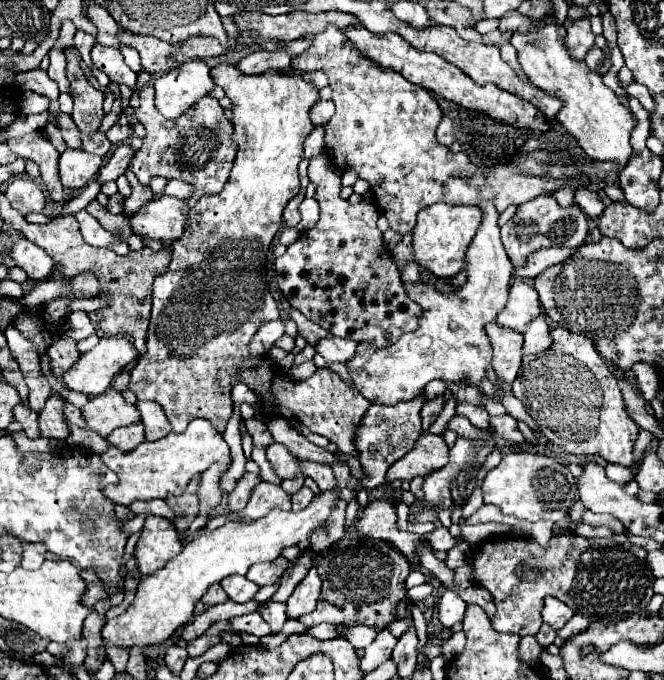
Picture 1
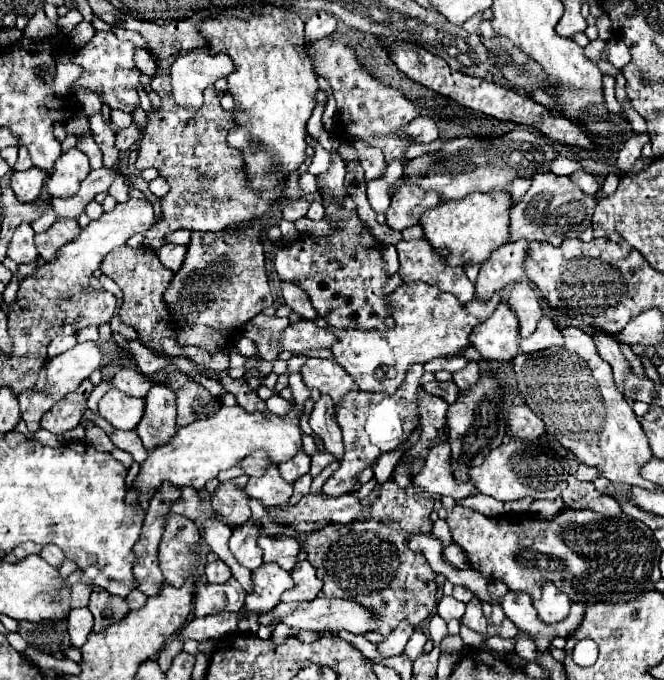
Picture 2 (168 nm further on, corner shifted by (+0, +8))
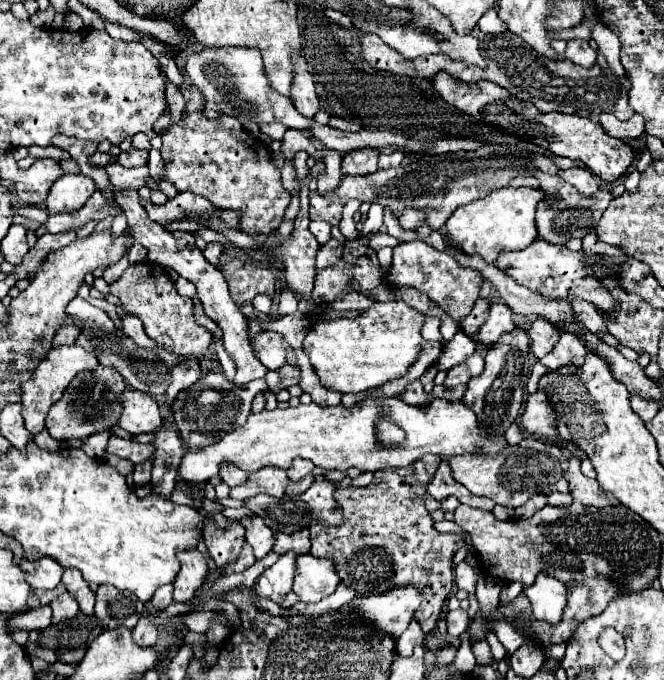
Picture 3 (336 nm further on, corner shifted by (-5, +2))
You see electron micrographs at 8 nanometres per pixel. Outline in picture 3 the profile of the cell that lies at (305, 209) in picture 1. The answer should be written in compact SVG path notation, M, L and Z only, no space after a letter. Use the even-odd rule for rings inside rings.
M322 220L310 222L310 232L316 236L316 240L320 244L326 244L330 240L330 230L332 230L332 226L328 222L322 222Z

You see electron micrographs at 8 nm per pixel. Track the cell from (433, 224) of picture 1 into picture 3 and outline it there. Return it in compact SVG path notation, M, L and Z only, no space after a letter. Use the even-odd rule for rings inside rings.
M500 188L492 190L486 198L468 202L456 210L444 224L446 238L452 240L452 246L462 250L468 256L480 256L486 262L496 262L496 258L506 250L524 250L534 242L536 224L534 212L536 204L544 198L542 190L534 188Z

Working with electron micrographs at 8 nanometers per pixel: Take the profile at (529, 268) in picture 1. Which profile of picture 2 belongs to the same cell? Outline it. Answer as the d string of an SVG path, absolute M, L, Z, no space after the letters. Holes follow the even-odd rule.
M525 240L517 242L507 242L505 246L497 248L489 260L481 266L479 278L475 282L477 300L491 300L493 292L499 292L505 288L509 282L523 282L525 272L523 272L523 260L527 254L527 244Z

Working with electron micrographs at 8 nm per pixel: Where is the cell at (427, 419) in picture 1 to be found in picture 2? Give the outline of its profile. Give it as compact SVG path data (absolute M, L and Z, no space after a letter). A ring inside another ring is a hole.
M433 380L433 382L423 384L423 388L425 388L425 392L443 398L447 404L453 404L453 400L459 396L459 388L455 388L453 382L437 382L437 380Z

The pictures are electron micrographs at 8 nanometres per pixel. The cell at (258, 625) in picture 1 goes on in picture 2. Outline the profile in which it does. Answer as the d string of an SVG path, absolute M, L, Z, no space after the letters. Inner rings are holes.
M317 596L311 602L289 602L289 604L279 604L275 610L271 610L269 614L261 616L261 624L269 624L273 618L277 618L279 622L299 628L299 630L311 630L311 632L333 632L337 634L339 630L347 630L351 634L363 636L367 632L375 632L377 630L377 618L371 610L363 608L361 604L355 604L353 600L347 598L327 598L327 596Z

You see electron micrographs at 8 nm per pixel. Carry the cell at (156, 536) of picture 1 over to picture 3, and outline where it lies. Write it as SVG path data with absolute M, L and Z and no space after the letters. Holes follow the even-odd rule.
M184 550L178 554L180 572L174 580L174 602L188 602L208 576L206 558L198 550Z

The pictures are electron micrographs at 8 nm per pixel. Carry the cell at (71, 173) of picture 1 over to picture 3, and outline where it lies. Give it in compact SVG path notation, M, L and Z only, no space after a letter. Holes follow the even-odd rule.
M62 174L56 184L52 184L46 206L48 212L70 212L78 210L86 204L86 200L94 194L96 184L92 178L84 174Z

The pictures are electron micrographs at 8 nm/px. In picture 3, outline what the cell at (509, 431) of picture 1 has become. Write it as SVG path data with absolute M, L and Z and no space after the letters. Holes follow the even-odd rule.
M544 392L528 396L526 410L520 416L520 428L534 438L554 438L558 434L556 418L548 402L548 396L544 396Z

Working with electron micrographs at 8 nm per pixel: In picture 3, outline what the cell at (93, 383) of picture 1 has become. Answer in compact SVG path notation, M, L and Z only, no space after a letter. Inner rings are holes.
M80 346L52 348L48 352L48 356L36 366L34 376L28 382L24 382L24 386L22 386L22 390L24 390L24 394L22 394L22 416L24 416L24 422L26 422L26 430L32 432L32 434L42 432L50 406L60 400L60 396L64 394L64 390L68 388L72 378L76 378L76 374L80 374L84 370L94 370L96 366L98 366L98 358L94 356L94 352L88 352Z

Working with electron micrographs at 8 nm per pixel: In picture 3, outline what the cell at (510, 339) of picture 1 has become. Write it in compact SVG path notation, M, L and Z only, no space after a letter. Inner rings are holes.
M494 302L490 306L490 316L488 320L482 324L482 328L474 334L474 342L476 344L484 344L484 346L494 346L504 334L512 332L514 326L514 318L512 318L512 310L508 306L504 306L502 302Z

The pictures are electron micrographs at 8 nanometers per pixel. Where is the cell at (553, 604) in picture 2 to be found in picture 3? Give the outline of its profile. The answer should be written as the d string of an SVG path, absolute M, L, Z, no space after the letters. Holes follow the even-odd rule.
M538 574L536 582L524 590L532 604L532 614L536 620L550 624L560 622L566 606L566 586L548 574Z

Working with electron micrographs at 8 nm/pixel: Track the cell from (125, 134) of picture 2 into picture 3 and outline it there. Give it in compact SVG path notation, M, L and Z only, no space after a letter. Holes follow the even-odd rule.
M130 148L126 152L120 152L118 162L124 168L136 168L136 166L144 166L148 162L148 152L146 150L138 150L138 148Z

